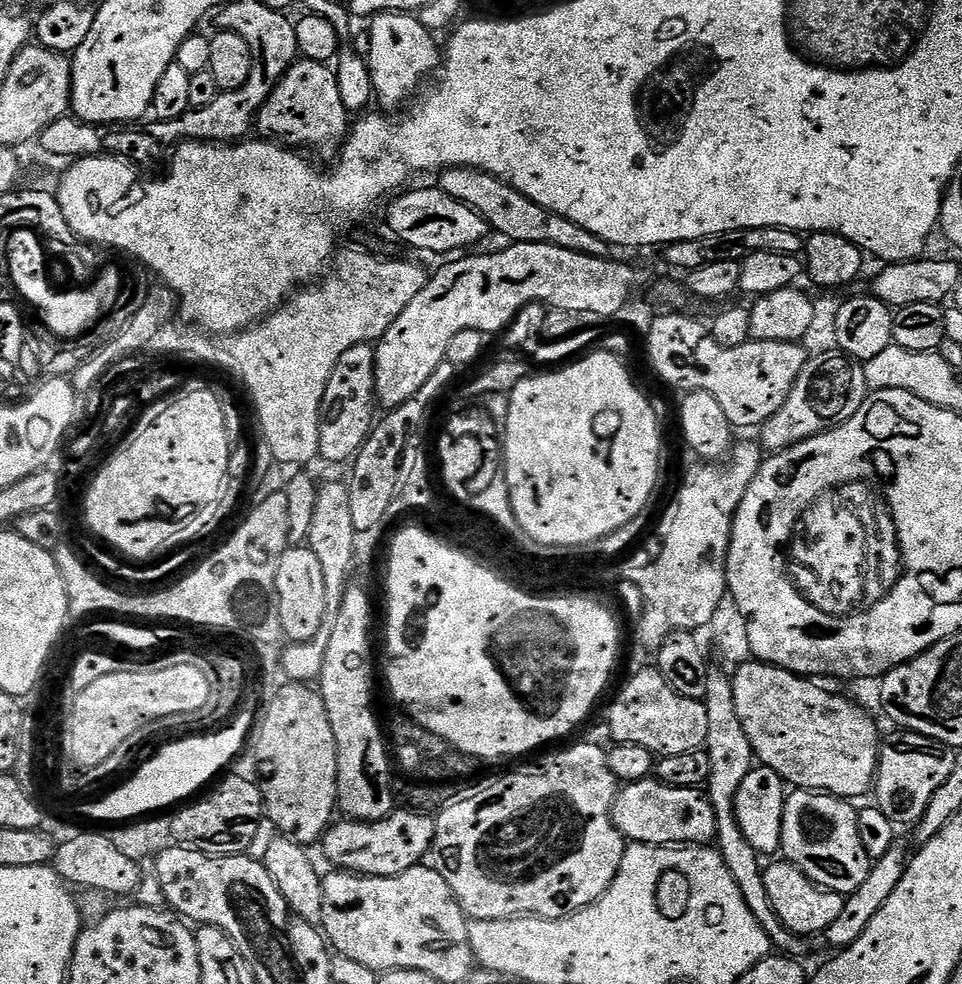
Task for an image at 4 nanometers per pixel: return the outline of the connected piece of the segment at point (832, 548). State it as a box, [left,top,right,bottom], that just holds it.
[790,482,902,618]

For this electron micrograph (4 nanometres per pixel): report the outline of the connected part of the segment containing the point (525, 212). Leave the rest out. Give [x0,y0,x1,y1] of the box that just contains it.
[438,168,610,259]

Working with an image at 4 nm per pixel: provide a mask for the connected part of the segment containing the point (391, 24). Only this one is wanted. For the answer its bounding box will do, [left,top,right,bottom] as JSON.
[366,12,442,110]

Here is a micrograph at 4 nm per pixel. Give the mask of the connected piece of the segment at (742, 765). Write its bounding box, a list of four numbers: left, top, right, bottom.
[704,662,809,958]

